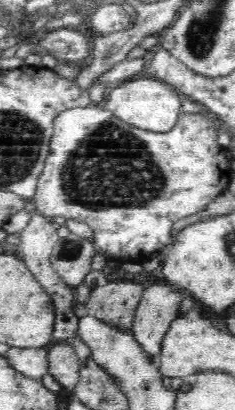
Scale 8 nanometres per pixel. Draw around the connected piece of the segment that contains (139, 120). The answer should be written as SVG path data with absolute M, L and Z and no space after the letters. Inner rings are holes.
M133 77L106 91L102 106L125 123L142 130L164 132L173 127L180 112L181 99L167 83L151 77Z

